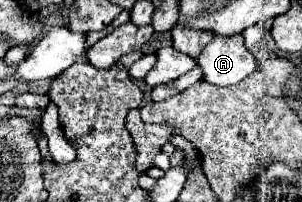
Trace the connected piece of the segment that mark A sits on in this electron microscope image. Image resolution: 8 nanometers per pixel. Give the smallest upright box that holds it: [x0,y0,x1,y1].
[197,37,253,87]

